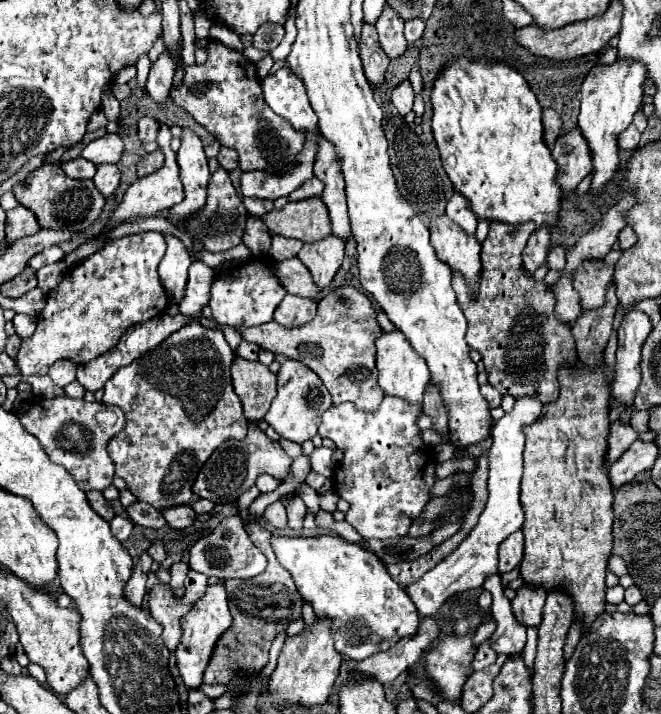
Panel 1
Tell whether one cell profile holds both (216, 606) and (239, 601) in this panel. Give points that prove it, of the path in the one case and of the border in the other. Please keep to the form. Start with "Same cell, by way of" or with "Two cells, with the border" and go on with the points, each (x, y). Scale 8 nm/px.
Two cells, with the border (203, 683), (203, 675), (208, 664), (212, 661), (211, 657), (216, 642), (232, 625), (232, 615), (229, 611), (228, 595), (224, 583)

